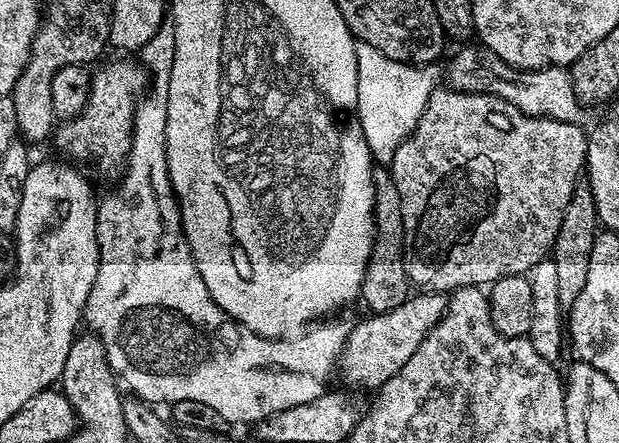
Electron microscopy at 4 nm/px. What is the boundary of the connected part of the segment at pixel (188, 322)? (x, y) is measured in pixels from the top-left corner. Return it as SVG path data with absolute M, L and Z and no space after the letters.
M173 20L163 21L162 26L148 39L148 43L140 51L140 64L148 74L148 85L154 92L157 101L149 101L145 95L137 98L134 106L134 126L132 127L132 139L130 140L130 151L126 155L124 168L121 170L122 182L118 185L118 190L111 197L102 197L98 207L98 270L96 271L96 283L92 283L92 291L88 295L88 303L84 314L84 321L93 332L102 338L108 363L114 368L115 374L120 378L121 384L127 385L129 392L133 396L149 403L154 407L162 405L172 406L178 400L191 400L201 402L206 406L211 406L213 410L224 415L229 423L239 421L242 425L253 426L259 421L268 419L280 411L288 411L292 407L300 407L306 403L312 403L317 397L327 392L330 376L336 373L342 360L342 351L346 348L346 337L351 332L351 326L346 326L338 319L323 319L311 324L305 331L299 331L289 337L261 337L248 327L244 327L232 318L217 305L208 295L208 287L204 287L204 279L192 259L192 251L188 247L188 239L182 230L182 213L178 209L178 198L174 196L174 188L168 175L168 159L166 158L166 120L168 119L168 79L172 71L172 59L176 55L176 35L174 34Z

